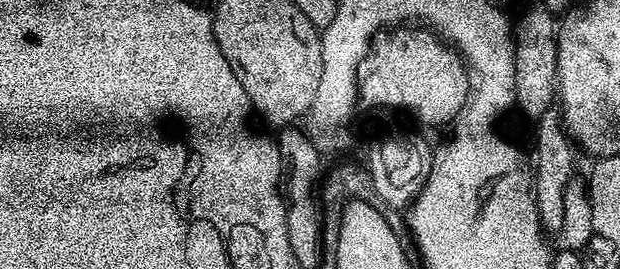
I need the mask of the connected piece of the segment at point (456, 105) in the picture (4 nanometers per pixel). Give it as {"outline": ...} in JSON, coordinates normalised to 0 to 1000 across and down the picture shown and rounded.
{"outline":[[[634,100],[610,123],[594,156],[589,216],[576,253],[576,338],[587,387],[590,375],[595,390],[615,390],[608,398],[627,413],[652,413],[661,439],[682,457],[731,457],[756,372],[760,305],[742,197],[703,123],[685,100]]]}

